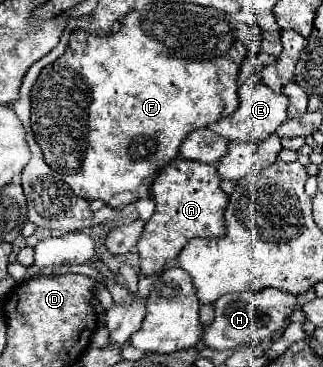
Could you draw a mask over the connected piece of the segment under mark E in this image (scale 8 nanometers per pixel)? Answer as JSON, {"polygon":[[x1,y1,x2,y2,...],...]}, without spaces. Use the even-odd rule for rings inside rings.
{"polygon":[[258,77,246,79,246,83,240,87,240,105,238,109,216,123,210,125,210,129,218,135,222,135,228,141,264,141,268,135,272,135,286,119,288,119,288,97,284,93,274,93,270,87,266,87]]}

